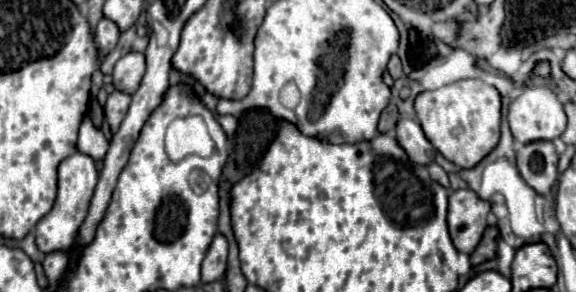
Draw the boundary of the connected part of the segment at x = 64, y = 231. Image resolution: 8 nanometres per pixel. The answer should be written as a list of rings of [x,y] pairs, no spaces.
[[[74,152],[72,156],[64,158],[58,166],[58,198],[54,202],[54,208],[36,224],[36,244],[38,248],[48,254],[54,250],[68,250],[78,234],[78,228],[82,226],[88,206],[94,194],[94,188],[98,184],[98,170],[94,164],[94,158],[82,152]]]

